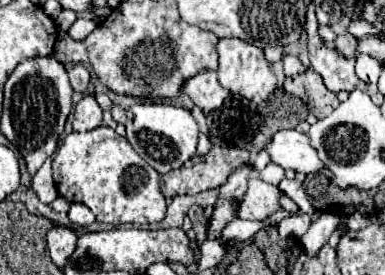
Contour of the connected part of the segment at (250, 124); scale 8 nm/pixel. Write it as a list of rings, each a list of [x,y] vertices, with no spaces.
[[[277,89],[265,103],[261,105],[253,105],[253,103],[247,103],[247,101],[237,101],[237,97],[229,95],[223,103],[223,107],[217,109],[207,115],[207,125],[209,125],[209,137],[211,137],[211,143],[217,145],[221,141],[225,141],[227,147],[241,147],[241,149],[247,149],[249,153],[257,153],[261,151],[273,137],[273,133],[281,131],[281,129],[295,129],[297,123],[305,121],[307,117],[307,105],[295,97],[295,95],[289,95],[285,93],[283,89]]]

